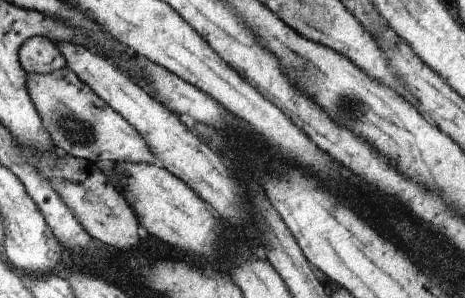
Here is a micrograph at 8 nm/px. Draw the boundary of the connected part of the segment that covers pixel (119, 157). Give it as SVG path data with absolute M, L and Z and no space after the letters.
M67 66L51 73L26 73L26 76L28 94L44 128L61 152L89 161L112 160L114 164L157 163L154 154L138 131Z

